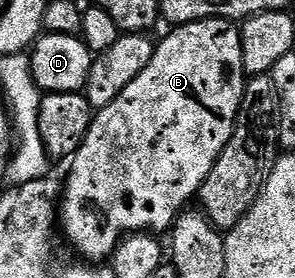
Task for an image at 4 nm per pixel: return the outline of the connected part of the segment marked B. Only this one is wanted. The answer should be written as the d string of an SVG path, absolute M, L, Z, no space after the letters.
M200 19L197 23L181 23L173 26L171 30L172 32L164 40L159 40L156 43L156 52L150 61L150 65L146 65L146 69L142 69L142 73L138 73L138 77L134 77L134 81L130 81L130 85L126 85L126 89L122 89L118 98L110 101L110 105L99 108L95 112L82 145L70 160L72 168L68 171L68 183L66 179L62 187L62 198L58 204L58 223L62 228L63 238L65 235L72 242L72 247L80 254L77 256L81 260L111 260L116 248L129 235L161 233L160 231L171 232L181 211L191 204L188 203L191 199L193 202L199 196L200 186L206 181L206 177L210 177L210 169L214 169L222 149L226 149L226 141L230 141L230 137L236 128L236 118L240 112L240 102L244 96L244 84L246 82L246 74L243 69L242 41L240 40L241 28L235 22L227 19Z

